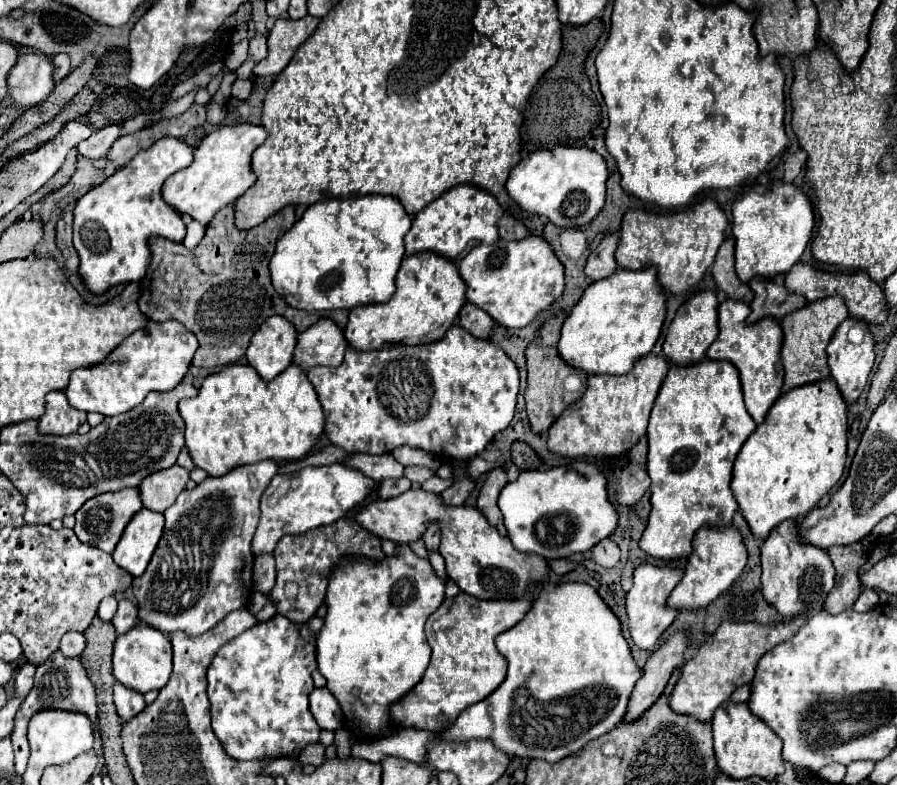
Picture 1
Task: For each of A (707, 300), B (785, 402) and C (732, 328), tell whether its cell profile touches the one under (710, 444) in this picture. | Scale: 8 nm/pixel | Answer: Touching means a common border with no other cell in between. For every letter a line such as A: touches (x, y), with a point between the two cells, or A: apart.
A: touches (688, 364)
B: touches (732, 469)
C: touches (740, 383)

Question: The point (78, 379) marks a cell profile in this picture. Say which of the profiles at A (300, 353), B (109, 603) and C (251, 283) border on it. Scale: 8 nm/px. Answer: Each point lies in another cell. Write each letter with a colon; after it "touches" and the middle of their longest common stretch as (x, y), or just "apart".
A: apart
B: apart
C: touches (186, 329)

